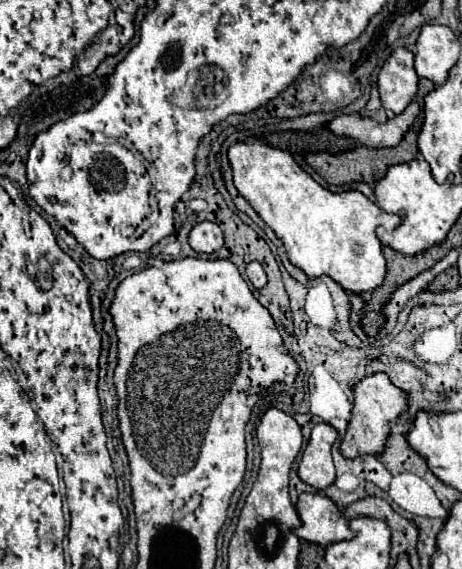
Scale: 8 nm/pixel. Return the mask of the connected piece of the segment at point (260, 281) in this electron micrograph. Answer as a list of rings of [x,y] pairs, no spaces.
[[[251,261],[251,263],[247,263],[247,269],[245,271],[247,271],[247,277],[249,277],[249,281],[253,283],[255,289],[261,289],[267,283],[267,275],[265,275],[261,263]]]

